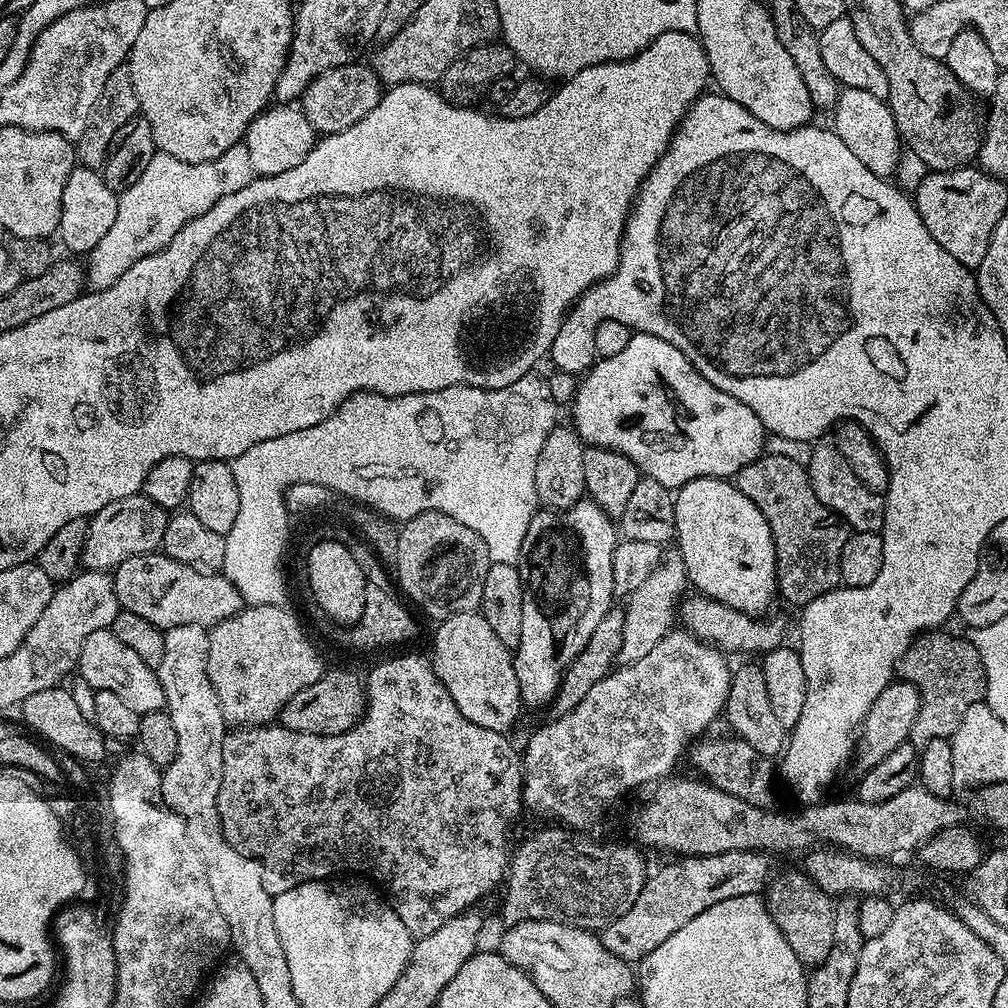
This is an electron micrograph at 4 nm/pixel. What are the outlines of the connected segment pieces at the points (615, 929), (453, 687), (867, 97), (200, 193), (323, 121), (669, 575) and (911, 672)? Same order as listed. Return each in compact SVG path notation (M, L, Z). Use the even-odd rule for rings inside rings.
M739 851L716 853L713 856L684 856L676 860L677 864L662 865L657 872L655 869L649 875L648 881L642 886L642 894L638 894L638 902L634 902L634 906L630 906L630 910L626 910L622 918L600 928L598 935L602 946L610 950L610 954L623 960L629 962L643 960L646 954L660 948L662 942L670 938L670 934L682 929L682 926L686 926L686 922L697 918L698 914L702 914L708 907L724 899L763 893L774 876L772 864L767 859L771 860L763 851Z
M479 611L448 616L435 627L430 663L450 698L454 698L454 706L458 706L474 726L511 733L522 709L513 649L498 639L498 634L490 630L490 622L486 622Z
M844 88L836 100L834 115L836 136L850 146L854 158L858 158L858 162L862 162L862 166L866 166L866 170L875 176L891 177L900 166L902 141L887 103L874 98L874 94L866 94L866 90Z
M243 142L230 146L226 154L210 162L191 164L182 162L170 154L157 150L150 158L150 166L142 178L130 186L130 190L119 193L118 214L114 214L114 226L106 230L102 242L94 246L86 256L86 280L93 289L108 288L134 262L162 250L194 218L206 214L210 206L218 203L223 196L242 190L254 179L250 166L250 150Z
M353 62L328 68L320 76L315 76L302 97L302 111L310 126L318 134L344 132L354 122L366 118L374 106L378 106L382 95L382 85L376 72L367 64Z
M678 550L665 551L654 574L650 574L650 578L646 578L646 582L642 582L642 586L638 586L638 590L634 590L632 595L627 597L628 608L626 607L624 612L624 634L619 658L621 665L638 662L662 641L664 635L673 630L672 619L677 619L678 609L689 588L688 571L682 554Z
M933 630L917 636L904 652L898 672L920 692L920 709L910 737L911 743L916 746L923 746L934 738L947 740L952 737L962 722L962 714L984 699L984 671L980 652L972 645L971 639L947 636L944 630Z

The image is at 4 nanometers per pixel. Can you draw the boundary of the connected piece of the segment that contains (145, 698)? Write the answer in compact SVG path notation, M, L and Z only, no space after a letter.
M107 628L94 630L94 634L82 642L78 676L96 690L114 690L114 694L118 694L118 698L122 698L122 702L126 702L126 706L130 706L130 710L134 710L140 717L164 708L164 691L159 671L146 666L146 662L142 662L142 658L138 658L130 646L118 642L118 638L114 638L112 631Z

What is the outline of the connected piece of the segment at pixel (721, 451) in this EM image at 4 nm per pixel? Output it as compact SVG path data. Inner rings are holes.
M645 332L633 334L630 342L626 342L626 346L622 349L622 354L614 354L613 356L597 359L596 363L587 372L583 373L581 380L584 381L576 388L576 401L572 404L572 420L570 419L571 427L576 429L576 433L579 434L581 440L588 446L609 448L615 452L626 454L626 458L630 458L640 467L643 475L654 478L654 482L662 482L662 486L667 488L679 490L682 485L703 476L715 476L717 478L735 477L742 466L754 462L764 452L766 430L762 426L758 414L754 414L754 410L750 410L750 406L746 406L746 402L742 402L722 390L718 390L688 361L686 354L682 354L682 350L670 346L670 342L662 342L662 338L654 338Z

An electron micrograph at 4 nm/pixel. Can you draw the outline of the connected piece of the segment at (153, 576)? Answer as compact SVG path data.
M160 550L147 552L134 558L126 558L126 562L122 562L114 569L111 578L121 609L130 614L138 614L138 618L146 618L146 622L150 622L162 630L191 624L199 628L210 629L218 622L238 614L246 604L238 589L229 582L227 576L215 572L200 572L196 568L191 568L174 558L165 556Z

